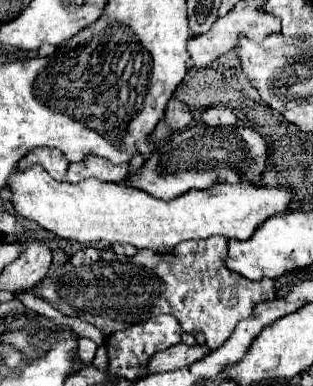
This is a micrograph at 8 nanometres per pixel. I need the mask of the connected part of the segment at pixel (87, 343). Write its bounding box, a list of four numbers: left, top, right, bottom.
[79,338,97,362]

